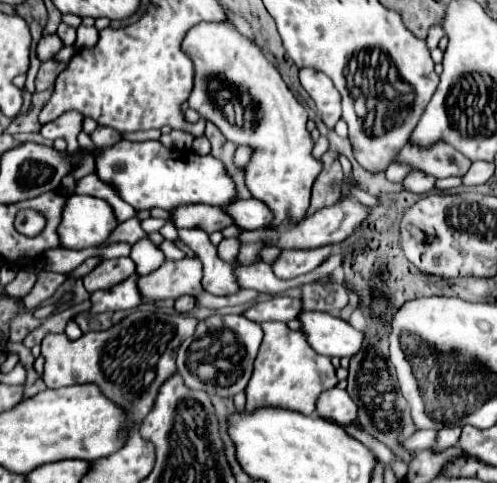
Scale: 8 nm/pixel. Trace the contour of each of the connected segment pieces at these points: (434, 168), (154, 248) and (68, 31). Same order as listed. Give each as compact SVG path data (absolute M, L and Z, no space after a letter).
M407 142L397 152L397 158L393 158L393 164L401 162L409 162L409 166L413 166L415 170L423 170L437 178L463 176L471 166L471 160L447 142L437 142L437 146L429 146L429 150L421 150L421 146Z
M141 238L131 246L131 258L135 260L137 272L141 276L151 274L165 262L165 254L157 244L153 244L149 238Z
M61 22L59 28L57 28L57 34L61 36L61 40L63 40L65 46L73 46L75 44L75 32L77 32L77 28L75 26L69 26L65 22Z

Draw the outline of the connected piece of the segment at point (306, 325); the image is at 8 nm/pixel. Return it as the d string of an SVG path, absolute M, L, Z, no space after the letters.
M301 312L299 320L315 352L329 358L353 358L353 354L361 352L365 334L355 330L349 322L325 312Z

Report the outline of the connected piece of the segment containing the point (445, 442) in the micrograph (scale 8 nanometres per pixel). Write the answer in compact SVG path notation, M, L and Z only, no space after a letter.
M445 426L437 432L437 440L435 440L435 446L431 450L437 452L437 450L445 450L445 446L455 446L459 442L459 436L461 436L459 426Z

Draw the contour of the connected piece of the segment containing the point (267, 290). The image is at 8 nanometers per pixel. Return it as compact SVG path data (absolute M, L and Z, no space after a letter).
M253 262L253 266L241 266L237 270L237 282L241 282L241 288L253 288L259 290L261 294L281 294L287 288L303 286L309 282L309 274L293 278L293 280L281 280L271 272L271 266L265 262Z

